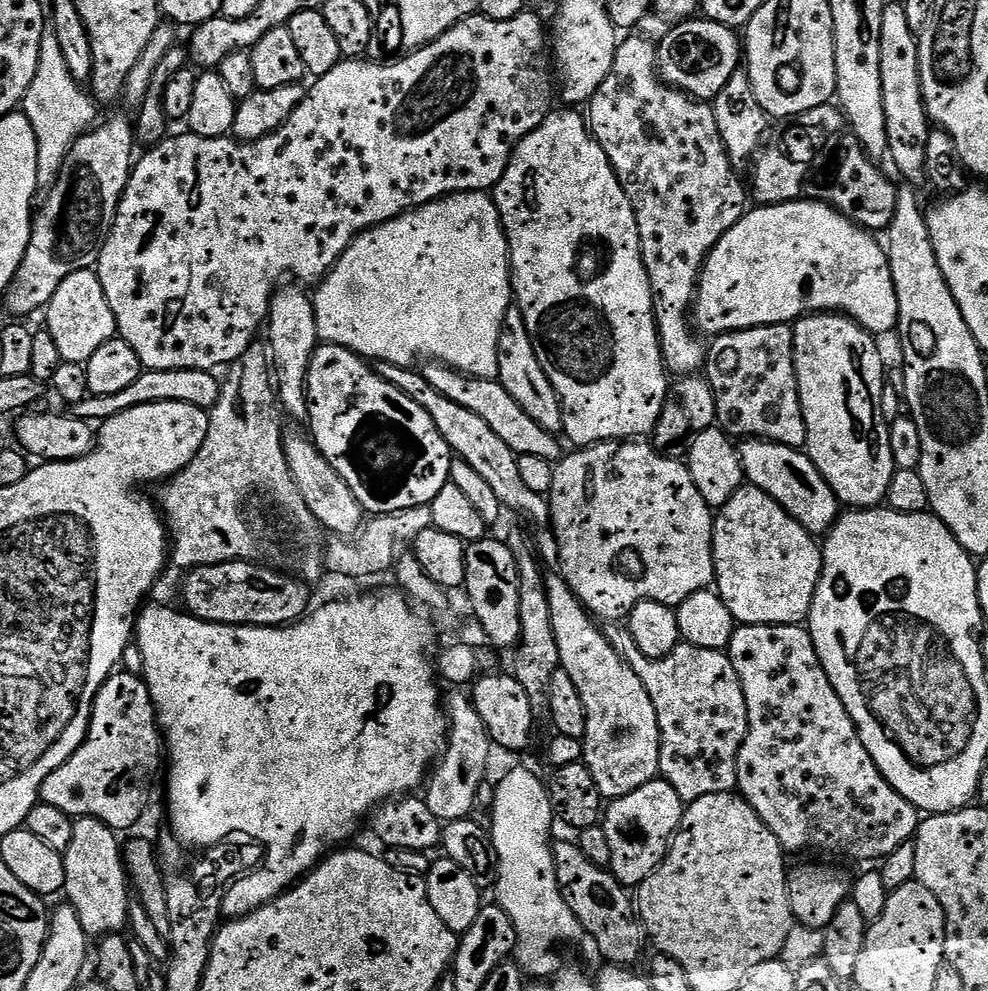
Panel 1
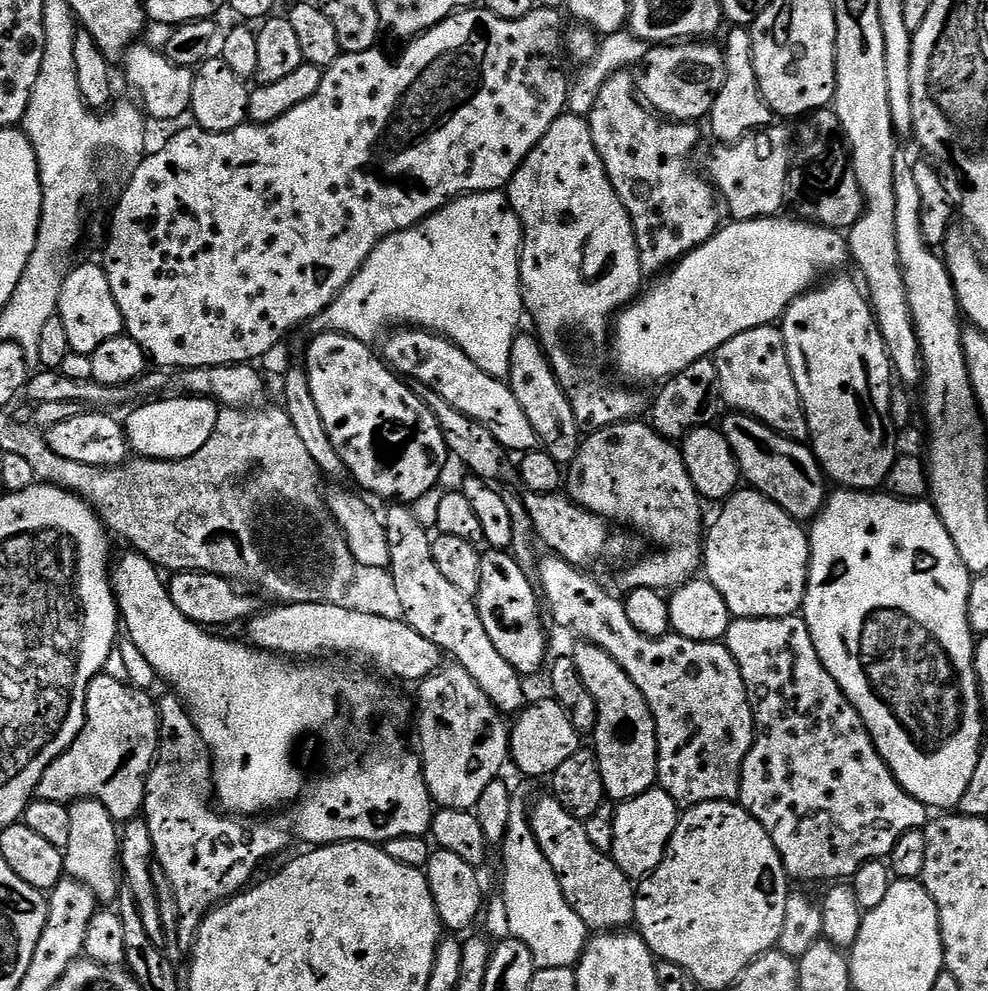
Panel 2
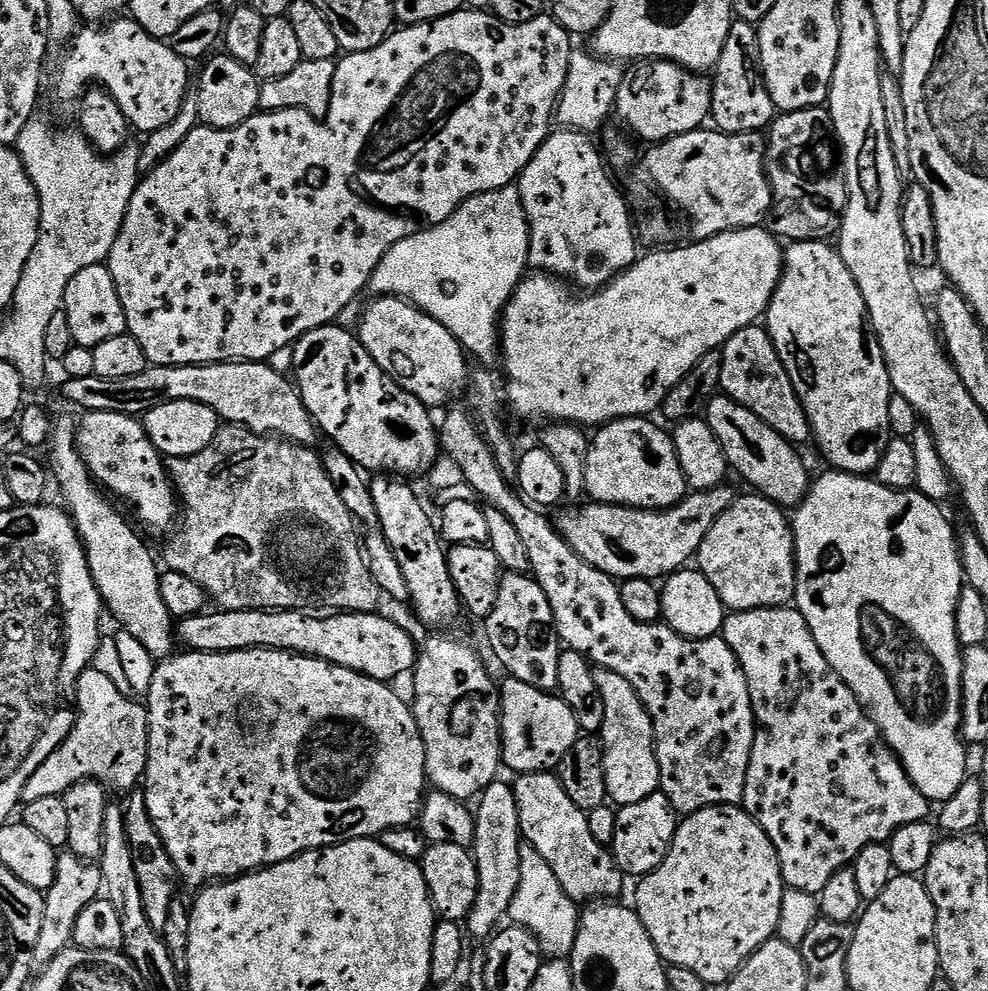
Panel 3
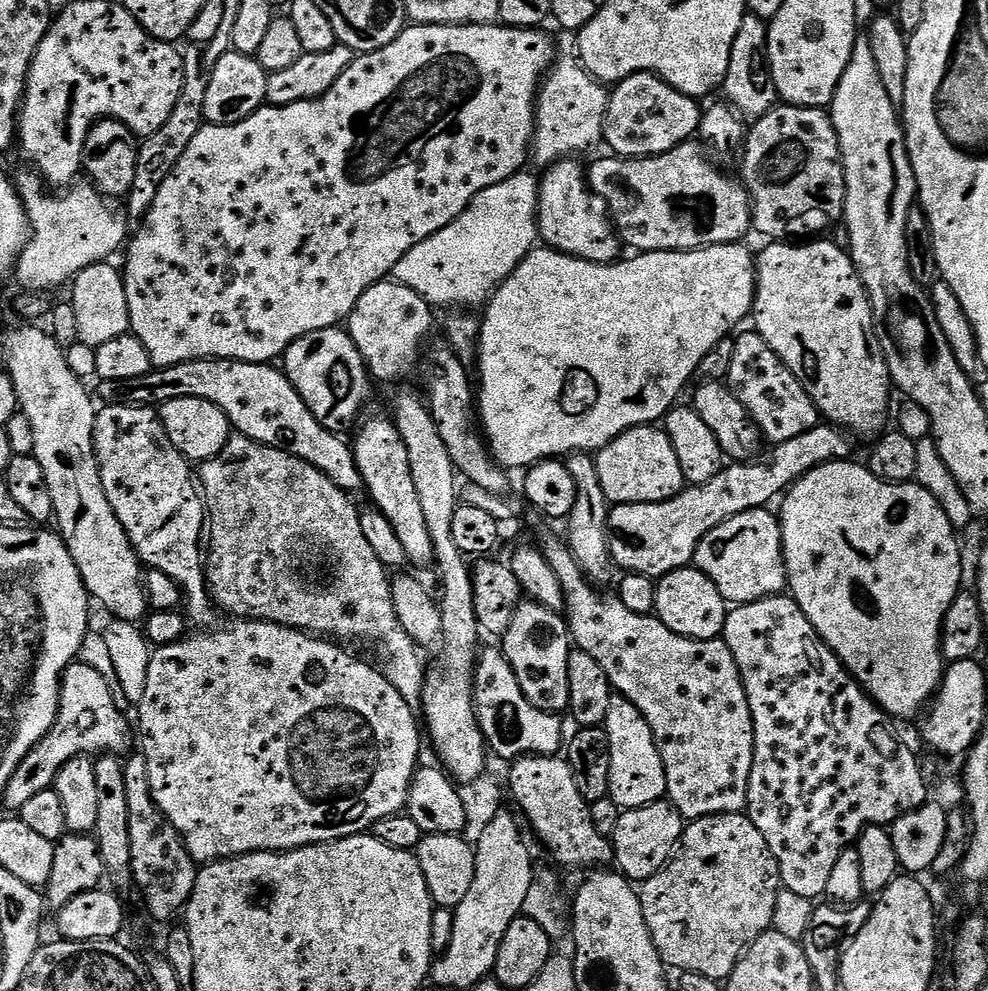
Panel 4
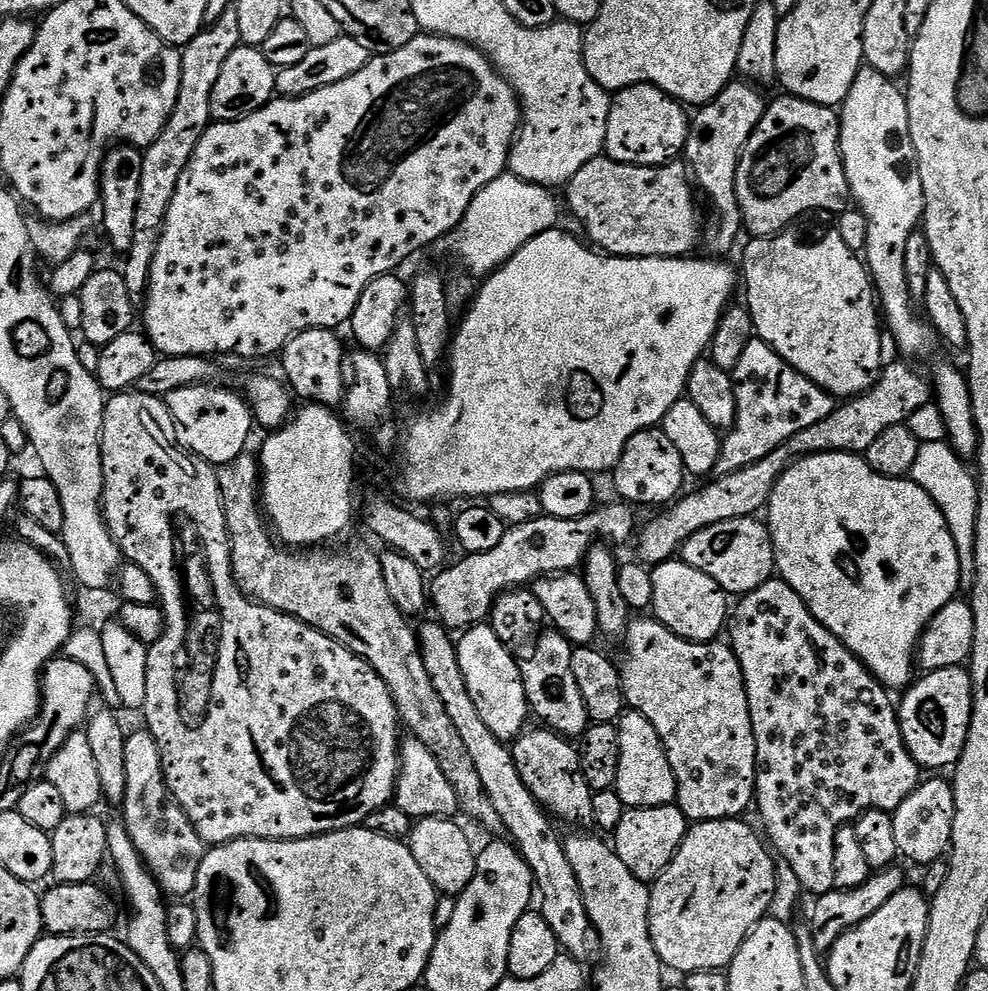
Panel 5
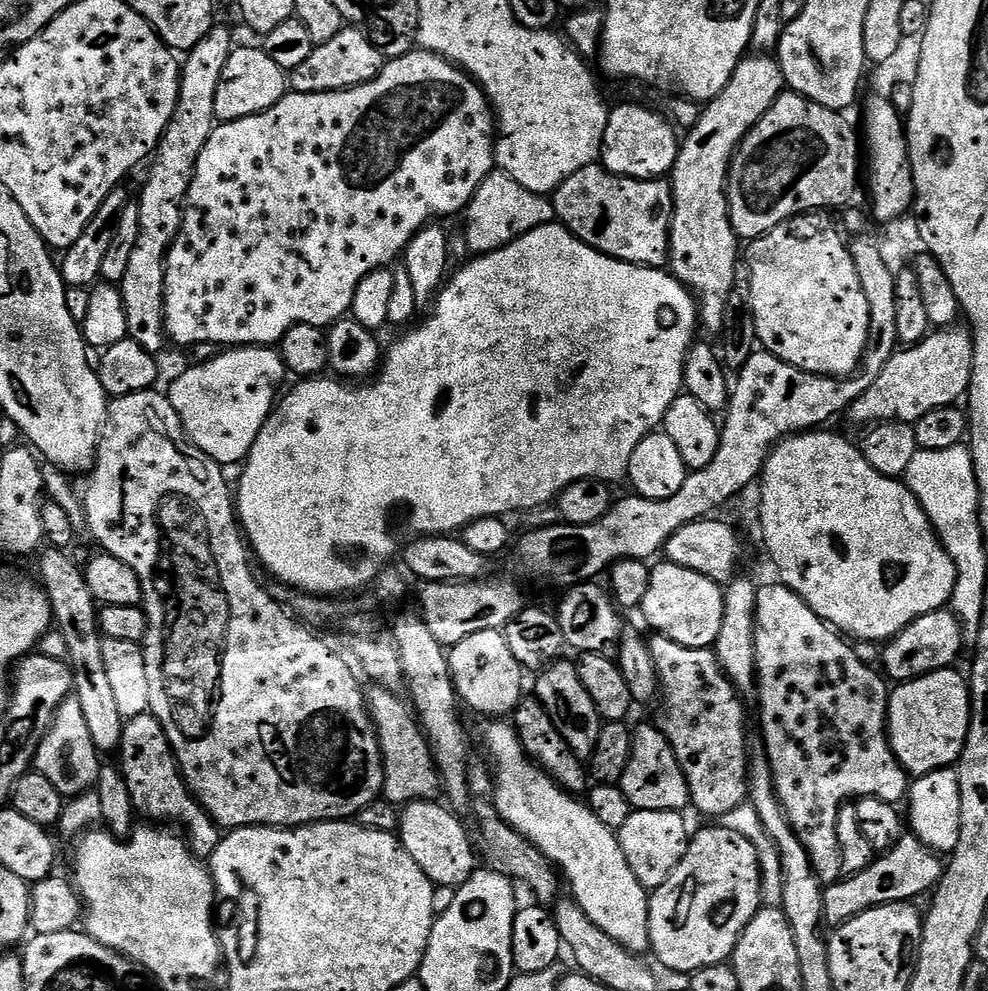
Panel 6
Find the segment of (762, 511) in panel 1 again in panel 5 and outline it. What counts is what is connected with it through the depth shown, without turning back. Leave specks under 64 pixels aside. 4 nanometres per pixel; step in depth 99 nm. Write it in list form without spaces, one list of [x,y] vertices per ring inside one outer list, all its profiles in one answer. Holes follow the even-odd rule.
[[[756,516],[730,518],[726,522],[706,526],[706,530],[698,530],[698,534],[694,534],[685,542],[682,559],[685,564],[694,566],[694,570],[710,574],[710,578],[718,582],[725,594],[736,598],[758,590],[758,586],[773,579],[776,572],[772,535],[768,533],[767,523]]]

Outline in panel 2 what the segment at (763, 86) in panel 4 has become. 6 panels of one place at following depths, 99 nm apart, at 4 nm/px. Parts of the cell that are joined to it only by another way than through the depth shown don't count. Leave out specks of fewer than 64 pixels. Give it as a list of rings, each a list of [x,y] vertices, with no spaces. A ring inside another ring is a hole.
[[[732,26],[727,30],[728,37],[722,40],[726,78],[722,82],[722,90],[718,90],[714,98],[711,112],[706,117],[707,123],[712,123],[712,132],[717,136],[720,144],[734,144],[757,130],[767,129],[774,120],[772,107],[764,101],[764,95],[758,86],[758,74],[754,70],[751,31],[744,26]]]

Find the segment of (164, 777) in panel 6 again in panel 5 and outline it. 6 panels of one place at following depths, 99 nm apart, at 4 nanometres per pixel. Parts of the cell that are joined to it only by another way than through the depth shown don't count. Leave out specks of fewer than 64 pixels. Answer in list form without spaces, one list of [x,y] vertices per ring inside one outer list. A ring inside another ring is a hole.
[[[146,730],[129,731],[126,735],[126,794],[122,811],[124,825],[130,838],[134,838],[134,850],[144,859],[165,897],[191,897],[196,891],[198,866],[202,866],[206,845],[182,806],[169,794],[158,746]]]

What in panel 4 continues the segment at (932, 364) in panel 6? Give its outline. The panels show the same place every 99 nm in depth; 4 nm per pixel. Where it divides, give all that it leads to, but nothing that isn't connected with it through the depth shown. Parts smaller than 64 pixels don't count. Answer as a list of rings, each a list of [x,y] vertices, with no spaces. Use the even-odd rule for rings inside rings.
[[[821,422],[814,430],[806,430],[806,434],[798,434],[798,438],[790,438],[790,442],[782,442],[771,449],[768,460],[757,459],[755,462],[732,462],[721,468],[710,482],[693,484],[685,487],[674,498],[663,500],[657,504],[618,504],[608,513],[608,549],[614,558],[617,569],[625,573],[637,572],[643,576],[659,578],[670,574],[679,568],[687,568],[695,561],[696,548],[700,540],[710,534],[722,522],[734,518],[738,514],[746,514],[746,510],[768,508],[771,500],[792,487],[797,480],[801,480],[810,470],[828,464],[832,460],[847,460],[848,444],[845,433],[841,429]]]

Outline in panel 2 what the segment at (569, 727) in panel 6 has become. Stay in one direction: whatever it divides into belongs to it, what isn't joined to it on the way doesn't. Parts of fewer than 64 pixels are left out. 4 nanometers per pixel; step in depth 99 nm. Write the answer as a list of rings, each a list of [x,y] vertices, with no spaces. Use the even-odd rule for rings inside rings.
[[[485,551],[480,558],[480,589],[474,599],[482,626],[486,626],[490,642],[494,642],[494,650],[498,650],[498,654],[502,654],[502,658],[506,658],[506,662],[510,662],[521,676],[531,678],[540,667],[545,667],[548,640],[540,621],[542,604],[538,599],[538,588],[533,581],[532,584],[528,581],[527,574],[526,568],[518,564],[511,551]]]

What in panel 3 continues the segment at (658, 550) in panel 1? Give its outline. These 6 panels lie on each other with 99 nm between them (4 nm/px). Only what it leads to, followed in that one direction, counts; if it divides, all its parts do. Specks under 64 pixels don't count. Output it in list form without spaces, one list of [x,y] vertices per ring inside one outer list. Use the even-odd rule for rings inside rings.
[[[627,416],[625,420],[610,420],[607,424],[599,429],[597,436],[591,437],[588,453],[586,454],[586,493],[595,503],[598,504],[622,504],[626,508],[647,508],[649,510],[659,510],[662,508],[673,508],[679,504],[685,496],[689,495],[690,489],[688,483],[684,480],[682,466],[678,462],[676,447],[672,441],[671,435],[666,431],[663,432],[656,424],[651,424],[651,419],[641,418],[638,416]]]

